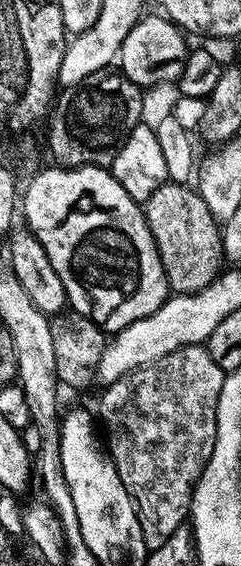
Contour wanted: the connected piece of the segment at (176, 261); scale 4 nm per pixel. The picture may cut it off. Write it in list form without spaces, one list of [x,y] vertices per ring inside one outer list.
[[[167,181],[145,202],[144,210],[169,288],[175,294],[196,293],[220,275],[225,258],[221,243],[222,231],[197,190]]]

